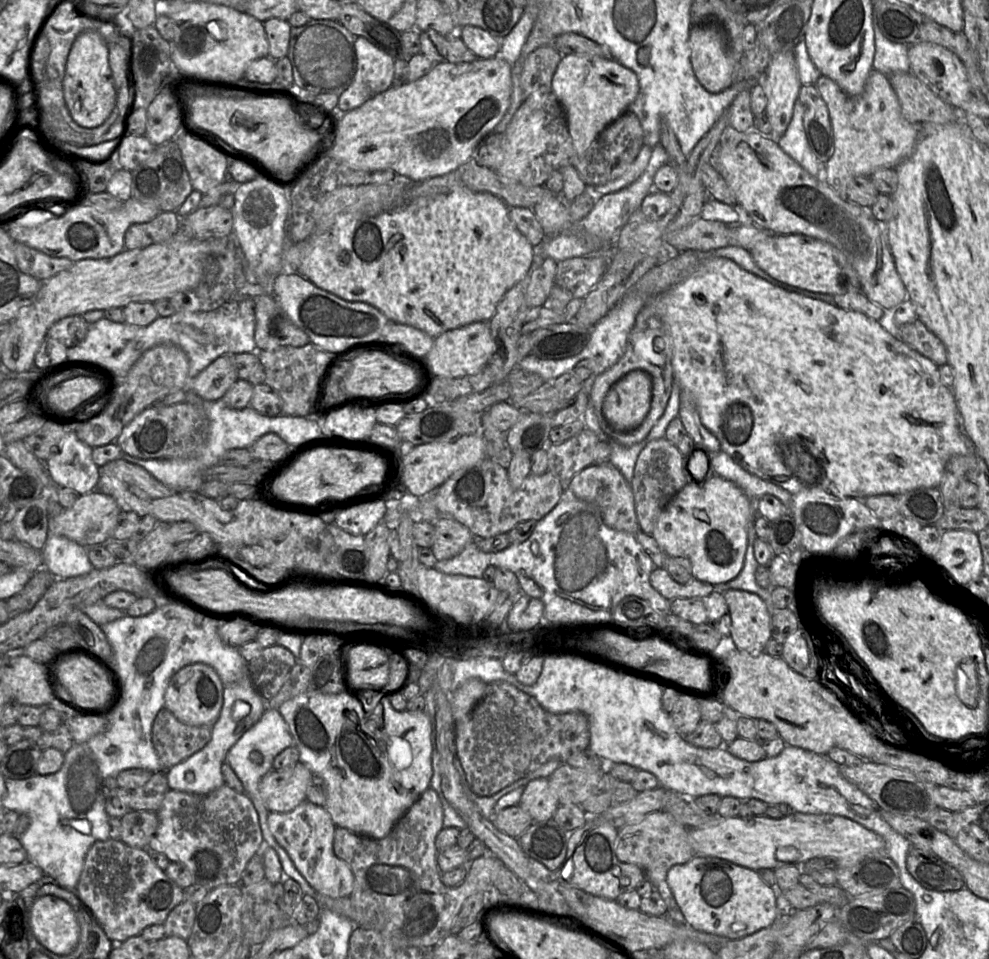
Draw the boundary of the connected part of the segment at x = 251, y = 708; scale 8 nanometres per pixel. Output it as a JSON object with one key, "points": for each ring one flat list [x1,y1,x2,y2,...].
{"points":[[246,665,246,674,238,681,230,683,224,687,223,705,219,717,211,726,212,734,210,741,198,752,194,753,182,762,174,765,170,769,165,770,170,790,194,794,207,794,224,785,225,781,221,773,221,766,225,762,226,754,228,753,229,749,239,740,239,738,259,721,266,709,267,702,253,687,248,676]]}

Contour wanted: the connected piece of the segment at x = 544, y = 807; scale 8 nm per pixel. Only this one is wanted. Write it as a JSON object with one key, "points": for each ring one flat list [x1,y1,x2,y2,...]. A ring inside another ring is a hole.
{"points":[[548,778,531,780,525,787,519,806,530,814,534,822,553,818,560,803,549,787]]}

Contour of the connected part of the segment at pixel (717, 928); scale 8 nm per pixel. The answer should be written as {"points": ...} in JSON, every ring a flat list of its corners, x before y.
{"points":[[694,856,684,864,672,866,666,882,686,920,695,930,738,940,772,925,777,913,777,890,768,886,755,870,730,861]]}

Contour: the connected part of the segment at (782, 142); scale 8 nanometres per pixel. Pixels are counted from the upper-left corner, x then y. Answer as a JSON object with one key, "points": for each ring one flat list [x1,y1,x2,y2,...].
{"points":[[797,99,785,133,777,140,780,148,811,176,821,179,821,164,813,154,803,124,804,108]]}

